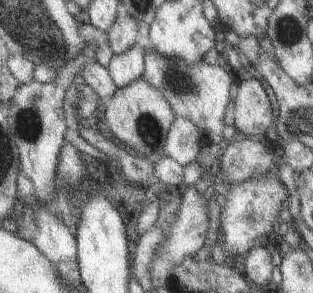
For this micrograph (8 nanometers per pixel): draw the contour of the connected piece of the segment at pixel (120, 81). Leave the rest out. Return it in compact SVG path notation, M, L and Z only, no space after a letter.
M135 43L129 50L112 56L107 70L117 89L142 76L145 51L143 45Z

